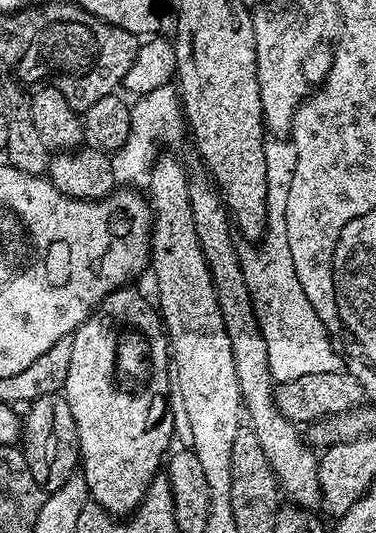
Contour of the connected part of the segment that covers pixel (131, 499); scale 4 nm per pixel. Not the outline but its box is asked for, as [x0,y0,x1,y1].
[61,286,173,514]

